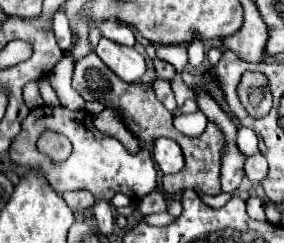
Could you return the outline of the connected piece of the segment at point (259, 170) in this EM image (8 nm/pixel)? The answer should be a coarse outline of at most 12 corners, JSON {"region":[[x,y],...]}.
{"region":[[260,153],[246,159],[244,171],[252,183],[268,173],[268,163]]}

